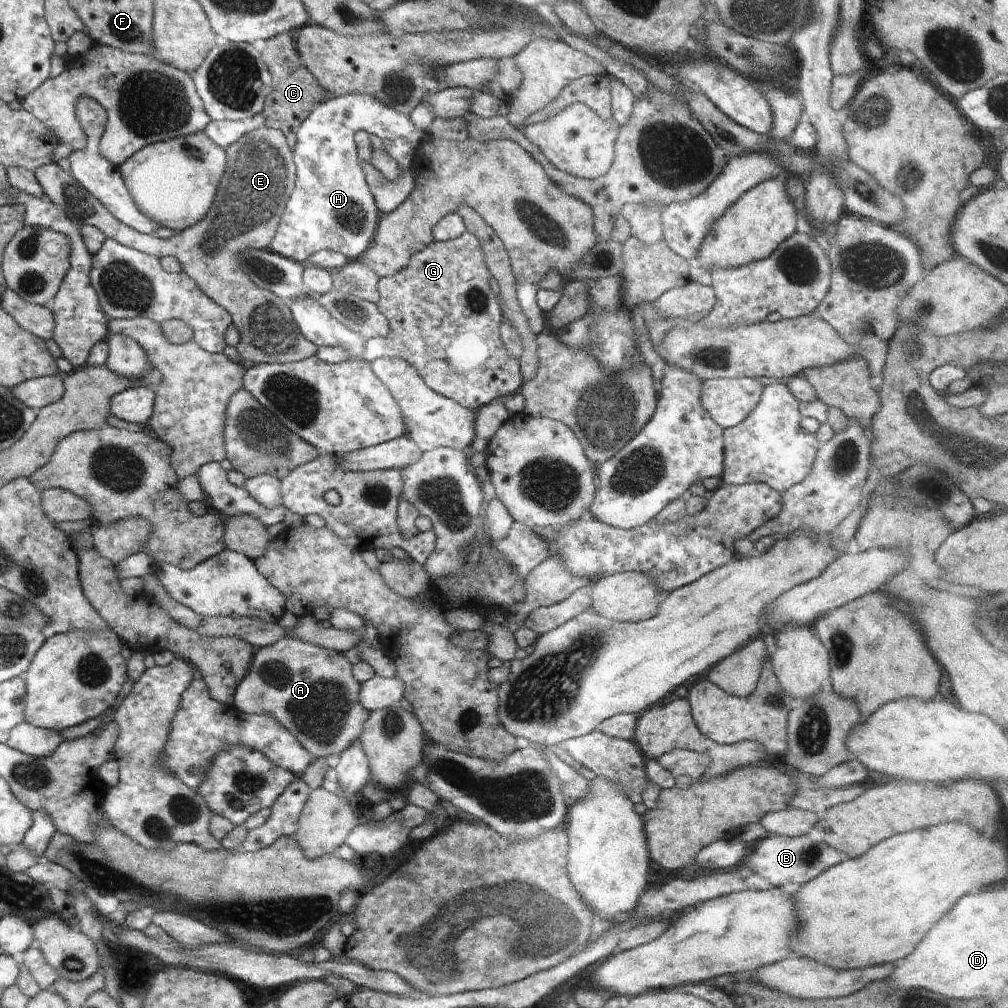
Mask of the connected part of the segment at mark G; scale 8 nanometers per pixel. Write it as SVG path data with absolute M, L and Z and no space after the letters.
M466 231L454 240L433 240L410 258L404 270L379 278L380 300L377 307L390 324L392 338L367 340L362 358L370 364L378 358L404 358L418 370L428 388L473 412L496 398L518 393L524 380L519 360L508 354L500 336L503 319L501 301L490 287L490 277L482 246L471 232Z

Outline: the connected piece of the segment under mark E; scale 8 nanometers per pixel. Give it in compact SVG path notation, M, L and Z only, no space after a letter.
M265 126L244 133L225 148L226 168L206 216L165 240L155 234L138 232L112 216L71 172L64 172L58 163L39 166L34 173L44 196L78 224L92 225L107 239L160 259L176 258L182 271L196 282L196 286L232 316L233 325L240 334L237 350L242 361L288 363L314 356L318 346L302 336L289 305L273 292L256 286L242 270L238 258L246 248L269 248L295 185L292 151L284 133L276 128Z

